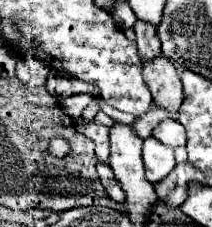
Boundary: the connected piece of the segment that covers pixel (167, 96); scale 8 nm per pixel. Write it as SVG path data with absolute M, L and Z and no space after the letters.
M159 56L151 62L143 62L143 80L149 86L153 100L177 114L179 104L183 102L183 88L177 68L171 64L171 60Z

